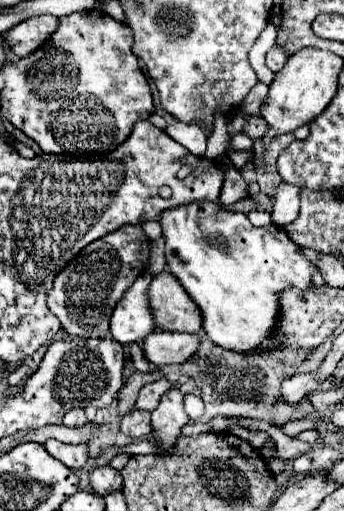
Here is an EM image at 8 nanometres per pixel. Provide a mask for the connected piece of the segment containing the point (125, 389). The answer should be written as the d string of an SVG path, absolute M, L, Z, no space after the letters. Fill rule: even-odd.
M155 369L151 373L141 373L141 371L135 371L121 387L119 391L119 397L117 397L117 415L127 415L131 413L131 409L135 407L135 399L137 399L137 393L139 389L145 385L145 383L151 383L151 381L159 381L163 379L163 371L161 369Z

